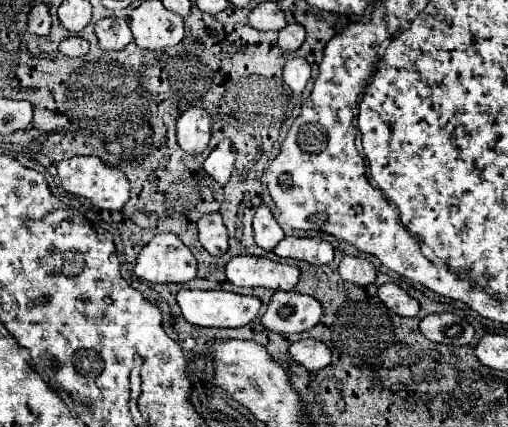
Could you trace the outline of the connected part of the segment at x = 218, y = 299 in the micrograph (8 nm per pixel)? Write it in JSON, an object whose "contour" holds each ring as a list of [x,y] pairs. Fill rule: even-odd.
{"contour":[[[187,291],[177,293],[183,317],[201,327],[243,327],[249,325],[261,309],[259,297],[237,295],[229,291]]]}

